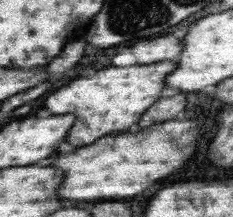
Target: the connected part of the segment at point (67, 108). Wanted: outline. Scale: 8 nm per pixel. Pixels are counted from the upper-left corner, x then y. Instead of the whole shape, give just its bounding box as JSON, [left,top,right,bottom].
[43,63,175,147]

